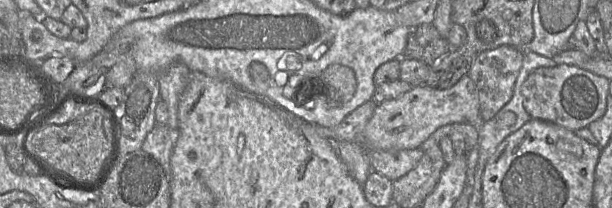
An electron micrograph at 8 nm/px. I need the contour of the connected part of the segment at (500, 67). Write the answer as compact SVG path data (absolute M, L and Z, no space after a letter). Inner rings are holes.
M501 46L494 50L482 52L470 66L467 75L475 84L480 102L481 117L484 122L492 119L511 100L523 59L523 49Z

